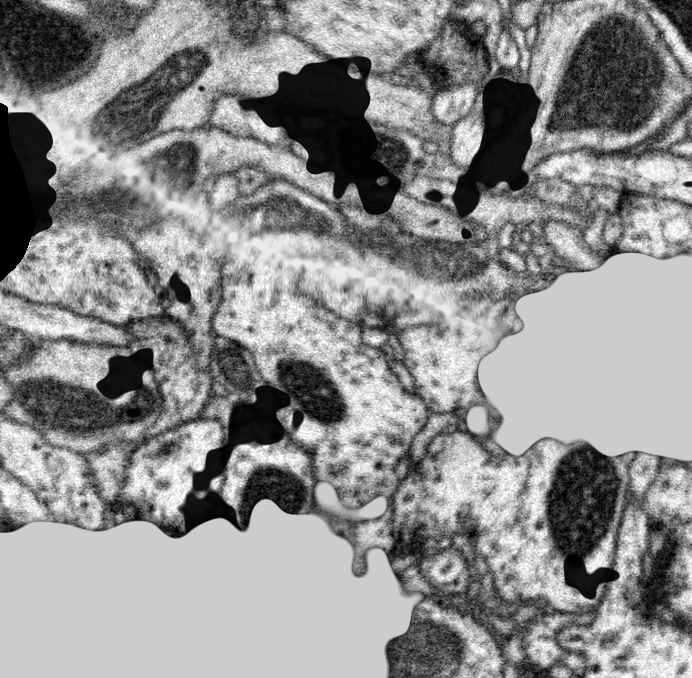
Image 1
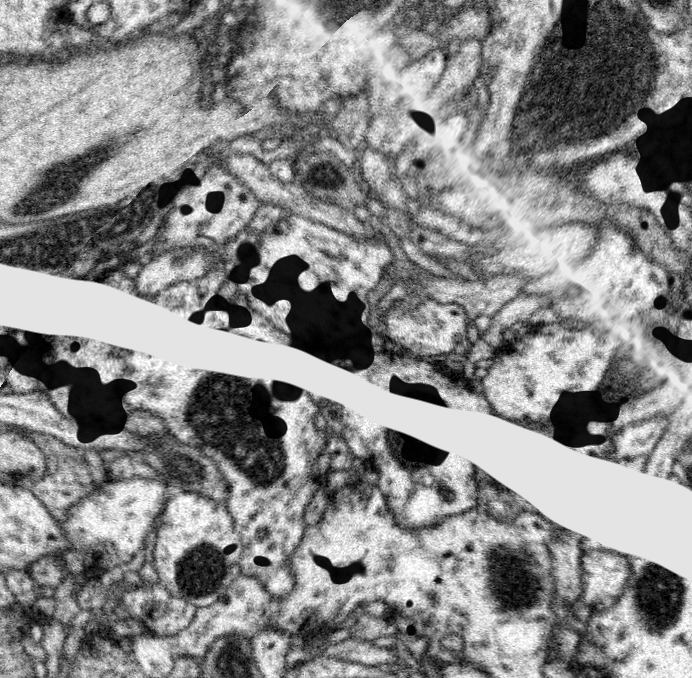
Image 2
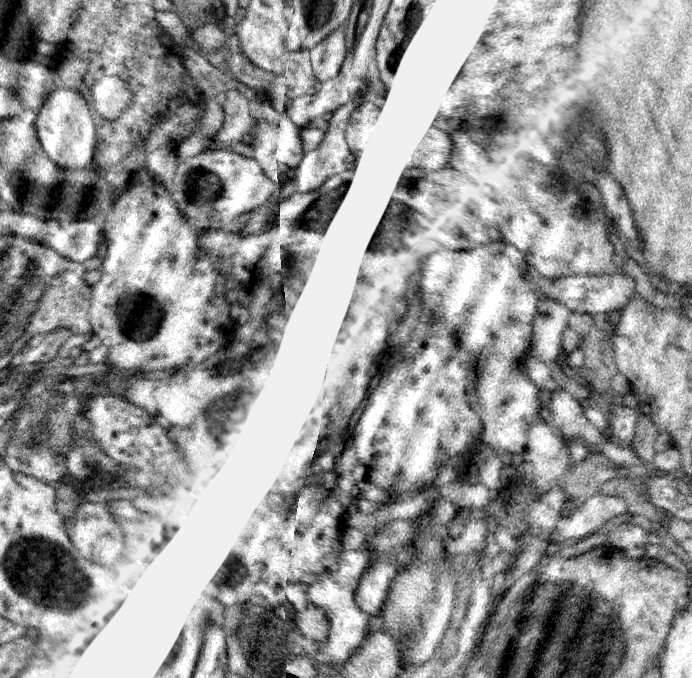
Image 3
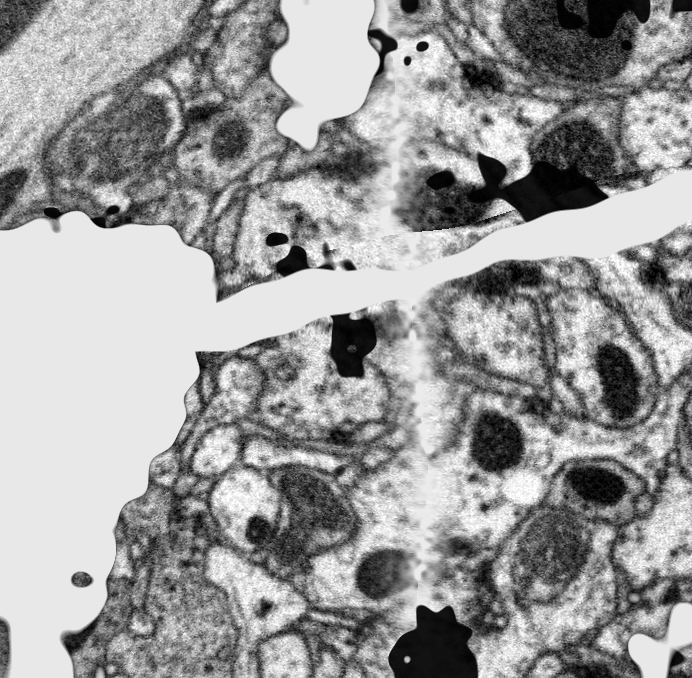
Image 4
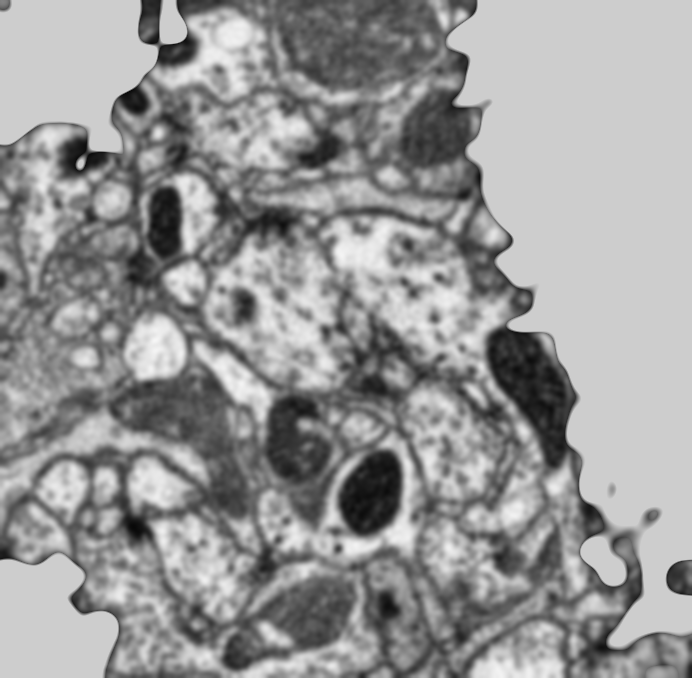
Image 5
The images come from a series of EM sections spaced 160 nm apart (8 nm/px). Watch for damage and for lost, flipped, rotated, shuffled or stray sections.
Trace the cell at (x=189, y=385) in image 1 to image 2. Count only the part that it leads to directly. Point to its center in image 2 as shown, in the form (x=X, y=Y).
(x=69, y=479)

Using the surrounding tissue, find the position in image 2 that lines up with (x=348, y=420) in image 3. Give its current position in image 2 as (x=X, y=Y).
(x=434, y=364)

